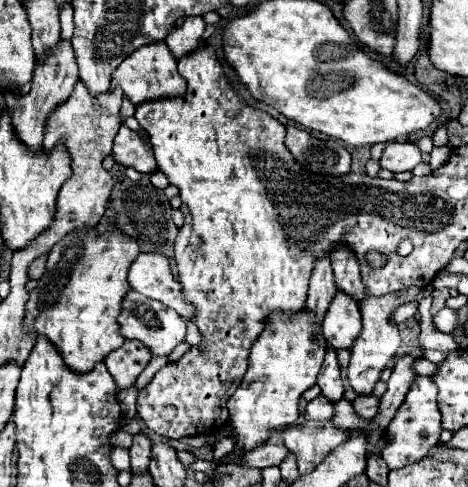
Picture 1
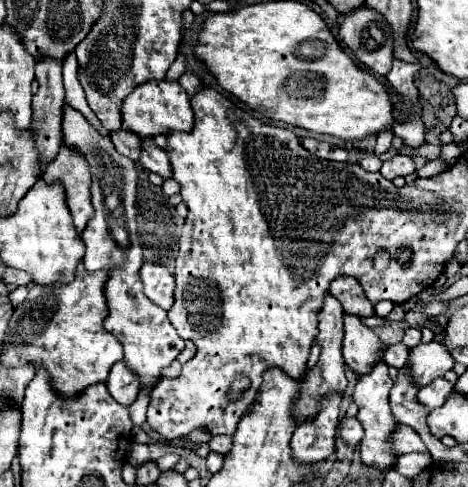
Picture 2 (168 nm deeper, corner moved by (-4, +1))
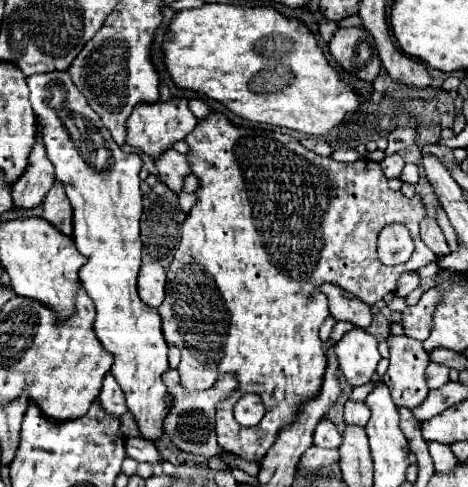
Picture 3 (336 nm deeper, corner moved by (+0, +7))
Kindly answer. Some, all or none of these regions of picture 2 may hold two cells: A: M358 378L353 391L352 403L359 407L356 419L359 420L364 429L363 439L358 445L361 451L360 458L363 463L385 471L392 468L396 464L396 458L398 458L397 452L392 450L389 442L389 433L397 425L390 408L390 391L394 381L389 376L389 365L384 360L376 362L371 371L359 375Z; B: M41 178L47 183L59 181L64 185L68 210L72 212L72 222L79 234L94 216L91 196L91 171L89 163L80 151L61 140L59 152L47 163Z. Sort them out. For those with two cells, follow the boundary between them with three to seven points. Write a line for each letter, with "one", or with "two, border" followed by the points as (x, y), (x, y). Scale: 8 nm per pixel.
A: one
B: one

